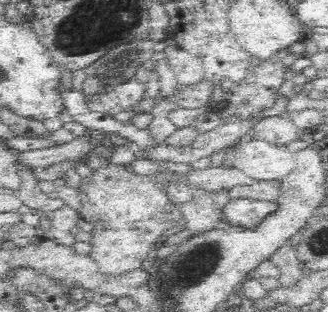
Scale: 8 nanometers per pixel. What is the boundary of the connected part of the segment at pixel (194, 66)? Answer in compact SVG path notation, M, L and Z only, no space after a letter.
M167 46L164 50L177 84L191 87L205 79L203 60L178 47Z

